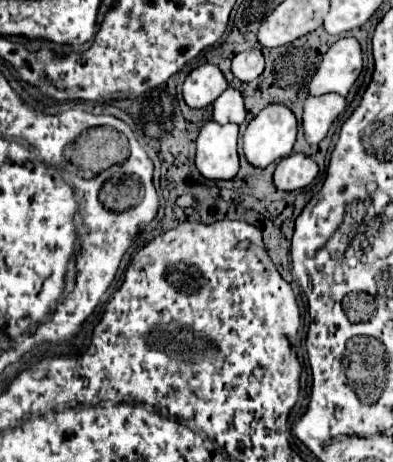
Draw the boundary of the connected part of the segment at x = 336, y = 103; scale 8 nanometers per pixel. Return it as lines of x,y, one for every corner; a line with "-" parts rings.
323,94
323,96
309,96
303,108
303,132
309,144
319,144
333,120
345,110
345,98
337,94

